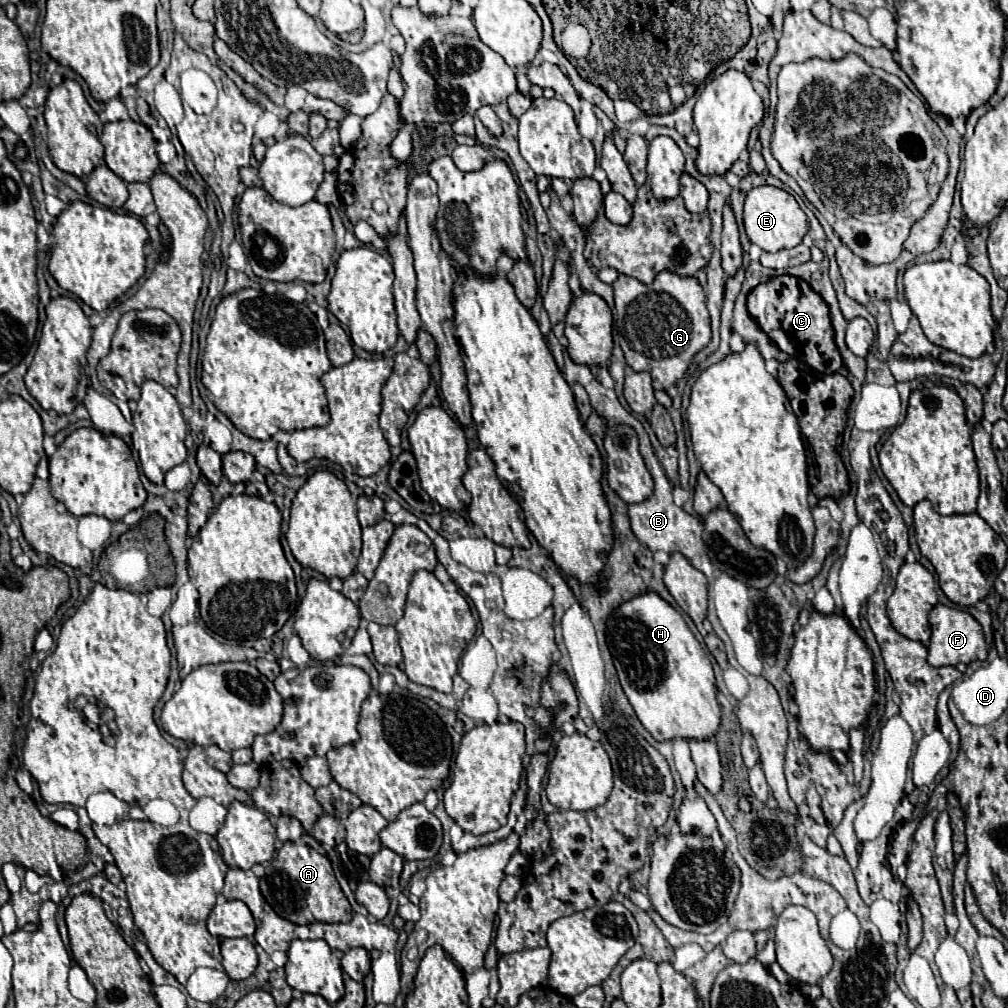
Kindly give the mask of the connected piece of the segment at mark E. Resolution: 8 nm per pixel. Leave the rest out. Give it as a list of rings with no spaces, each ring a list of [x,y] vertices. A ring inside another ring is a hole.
[[[761,185],[747,193],[743,225],[745,225],[745,233],[751,239],[751,243],[759,245],[763,251],[769,251],[769,253],[799,245],[803,241],[803,235],[809,229],[807,215],[799,207],[795,197],[789,195],[787,191],[771,187],[771,185]]]

